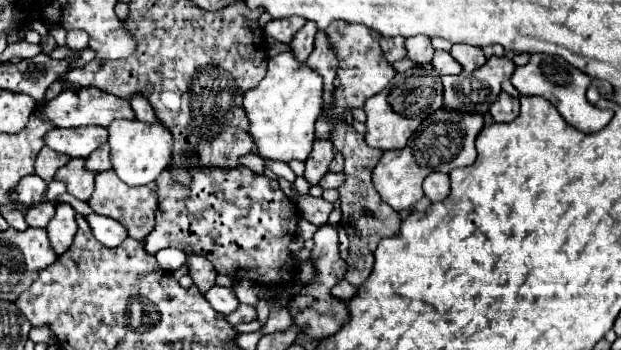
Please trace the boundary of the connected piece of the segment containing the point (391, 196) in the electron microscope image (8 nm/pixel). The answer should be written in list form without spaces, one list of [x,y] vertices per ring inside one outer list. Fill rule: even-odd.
[[[440,108],[434,116],[434,122],[424,122],[416,134],[410,136],[410,142],[402,150],[388,150],[374,168],[372,180],[380,198],[392,206],[396,212],[410,210],[416,200],[424,196],[422,180],[430,172],[450,172],[458,166],[470,166],[476,160],[474,140],[484,126],[482,114],[462,114],[456,110]]]

